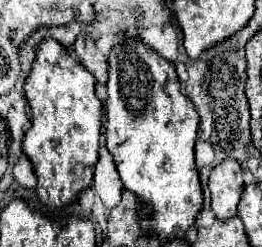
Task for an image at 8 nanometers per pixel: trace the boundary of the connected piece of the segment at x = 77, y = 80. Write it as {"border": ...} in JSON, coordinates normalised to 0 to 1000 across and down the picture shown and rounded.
{"border":[[[183,150],[137,190],[115,304],[92,336],[92,385],[122,449],[115,522],[92,547],[84,603],[130,668],[145,717],[137,781],[191,846],[229,846],[290,814],[298,781],[344,757],[359,668],[374,652],[389,417],[359,377],[359,312],[267,223],[214,158]]]}

